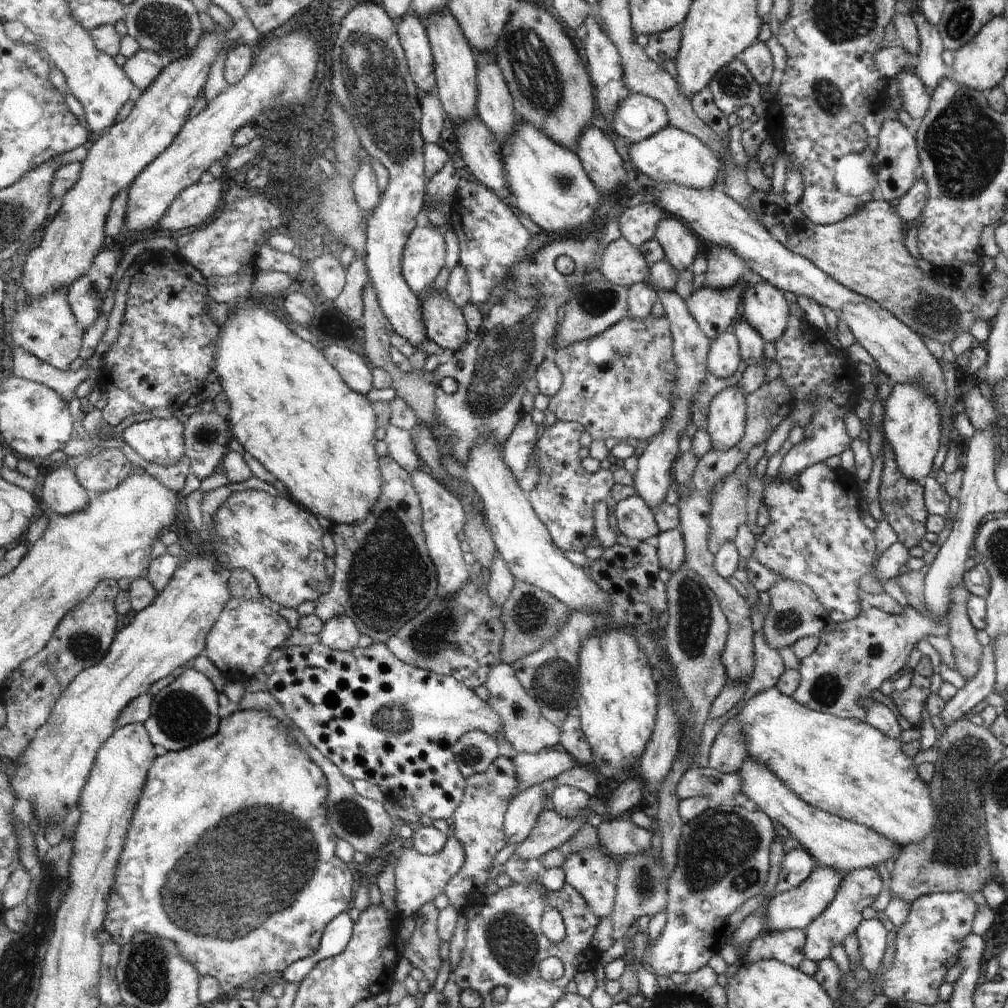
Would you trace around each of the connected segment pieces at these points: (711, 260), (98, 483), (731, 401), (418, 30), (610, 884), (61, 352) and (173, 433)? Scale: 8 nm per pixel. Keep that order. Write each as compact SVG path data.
M713 245L706 257L704 286L713 290L723 290L733 286L746 269L745 264L727 246Z
M116 447L103 448L97 456L86 456L81 460L81 464L77 466L76 474L79 478L81 486L87 489L87 492L107 492L117 488L121 482L127 480L127 476L131 476L133 471L133 464L127 460L127 456L121 452L121 449Z
M733 387L725 388L713 397L705 427L710 438L710 450L725 452L743 438L746 403L743 394Z
M414 9L397 23L397 32L408 58L409 70L419 92L435 94L438 91L436 62L425 23Z
M579 850L567 856L565 864L561 867L565 874L565 882L573 885L585 900L590 904L591 910L601 918L610 918L617 896L618 870L620 864L601 850Z
M59 288L37 300L20 303L16 301L14 307L11 333L13 342L51 366L63 372L69 371L71 362L77 360L81 354L81 340L85 330L81 328L79 320L71 312L71 306L67 302L67 288Z
M175 417L129 425L122 438L142 458L165 467L179 464L186 455L184 424Z

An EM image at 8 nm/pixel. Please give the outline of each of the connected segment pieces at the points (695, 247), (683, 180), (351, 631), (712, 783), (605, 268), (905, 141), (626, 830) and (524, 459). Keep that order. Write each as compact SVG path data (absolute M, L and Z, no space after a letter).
M664 218L658 225L656 239L661 242L669 262L677 272L685 272L699 254L699 239L677 218Z
M673 125L643 142L631 143L627 150L630 162L636 170L661 184L675 182L679 186L693 189L710 189L721 166L717 156L713 155L705 143Z
M335 616L324 623L320 642L335 650L355 650L362 632L349 616Z
M709 766L689 768L677 786L677 794L681 800L701 796L709 800L709 807L718 807L725 800L733 799L739 790L739 776L735 776L735 773L722 773Z
M625 237L609 243L600 256L600 275L618 285L646 283L651 264Z
M887 118L881 124L881 130L879 130L876 137L877 151L874 154L878 165L875 169L877 172L877 186L879 186L879 192L881 192L882 201L899 200L901 196L907 194L907 190L913 186L917 179L920 162L916 142L900 121Z
M610 818L604 820L597 832L601 838L601 846L622 858L625 854L649 854L653 848L653 834L633 824L629 818Z
M524 413L509 436L504 446L505 462L513 470L513 474L520 480L527 470L529 460L533 456L538 436L542 427L533 422L529 413Z

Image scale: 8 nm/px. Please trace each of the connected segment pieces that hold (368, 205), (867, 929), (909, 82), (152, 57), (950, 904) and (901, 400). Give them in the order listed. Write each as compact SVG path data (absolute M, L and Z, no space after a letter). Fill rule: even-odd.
M369 157L361 162L359 172L353 180L355 196L362 209L374 212L381 204L382 196L377 174L369 162Z
M861 919L855 936L858 940L859 962L869 973L875 972L881 966L885 946L887 946L887 932L878 919Z
M899 72L895 80L899 84L901 108L911 119L923 118L928 109L929 95L921 80L912 72Z
M142 48L135 56L126 59L123 67L140 93L147 90L157 80L157 76L161 74L165 65L159 52Z
M942 892L919 896L911 902L903 926L895 930L895 951L891 964L881 972L882 994L894 1000L920 1005L935 1004L937 988L947 969L957 962L961 942L971 933L971 922L978 905L963 892Z
M893 384L891 394L882 406L883 437L893 450L893 460L903 478L911 482L919 482L929 476L933 468L933 458L939 450L940 422L939 408L935 400L915 384Z

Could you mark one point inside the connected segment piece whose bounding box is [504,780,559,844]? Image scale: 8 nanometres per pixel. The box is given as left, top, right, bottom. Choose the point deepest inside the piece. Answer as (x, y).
(525, 808)

